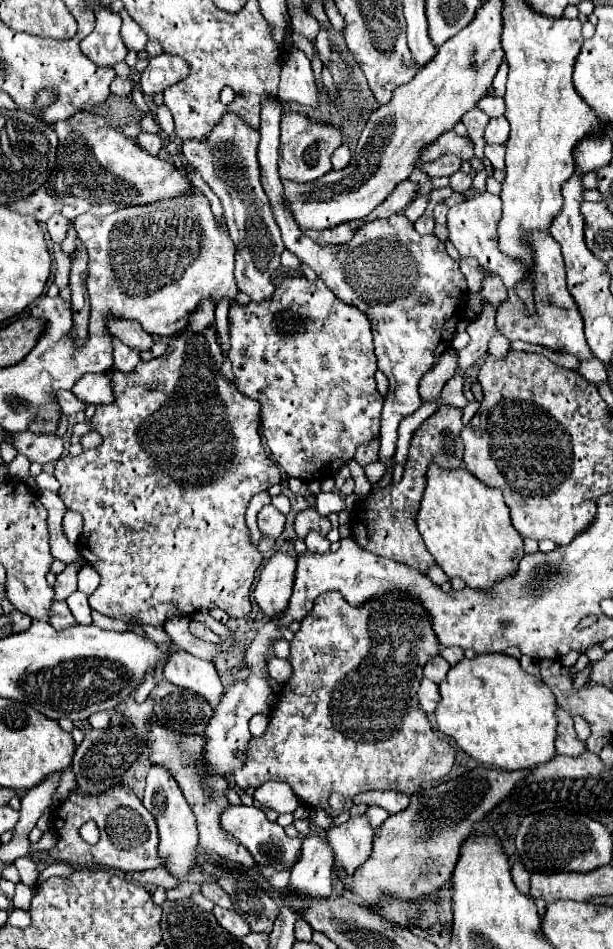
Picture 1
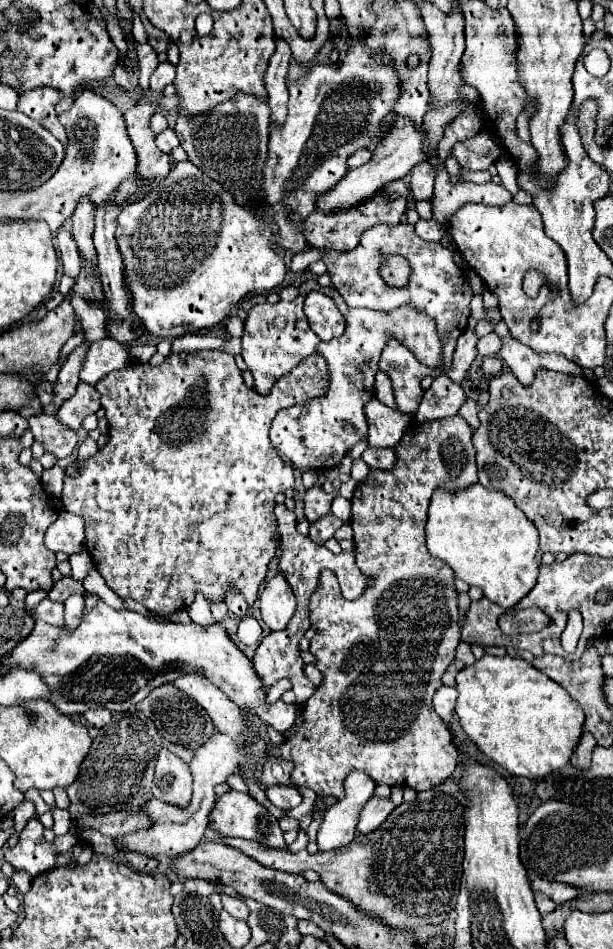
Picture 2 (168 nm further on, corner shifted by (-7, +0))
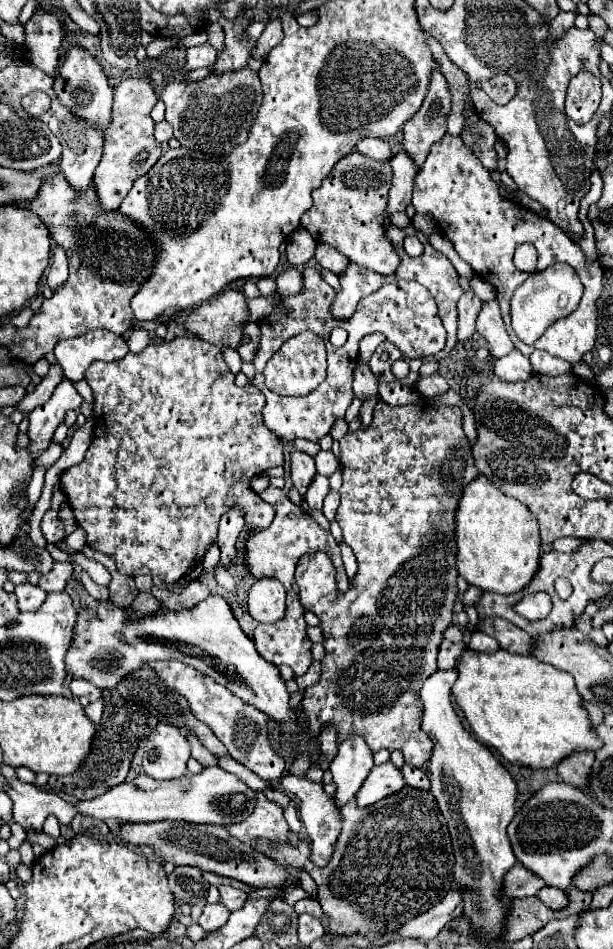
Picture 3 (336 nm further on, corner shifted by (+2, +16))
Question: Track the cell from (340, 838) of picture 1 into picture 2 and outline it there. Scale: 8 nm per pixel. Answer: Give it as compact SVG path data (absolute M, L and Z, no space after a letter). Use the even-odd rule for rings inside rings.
M377 796L371 798L365 804L363 812L361 812L361 818L359 818L359 824L357 824L357 832L359 834L373 832L375 828L379 828L385 822L385 818L393 812L393 808L395 808L395 804L391 802L391 798L377 798Z

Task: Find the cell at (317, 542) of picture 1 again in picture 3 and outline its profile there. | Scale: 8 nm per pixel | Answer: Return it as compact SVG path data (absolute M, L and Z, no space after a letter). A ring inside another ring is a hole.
M318 474L318 476L312 480L312 484L310 484L304 500L306 500L306 504L308 504L310 510L320 510L320 508L322 508L322 500L324 500L326 494L328 494L328 478Z

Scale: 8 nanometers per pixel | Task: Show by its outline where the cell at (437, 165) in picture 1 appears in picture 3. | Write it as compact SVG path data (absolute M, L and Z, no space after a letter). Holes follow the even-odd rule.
M404 150L398 152L390 162L392 162L394 178L392 178L392 186L390 186L390 200L388 200L388 212L386 212L388 216L394 212L406 210L406 206L410 204L410 198L412 198L412 186L414 186L414 178L418 172L416 162Z

